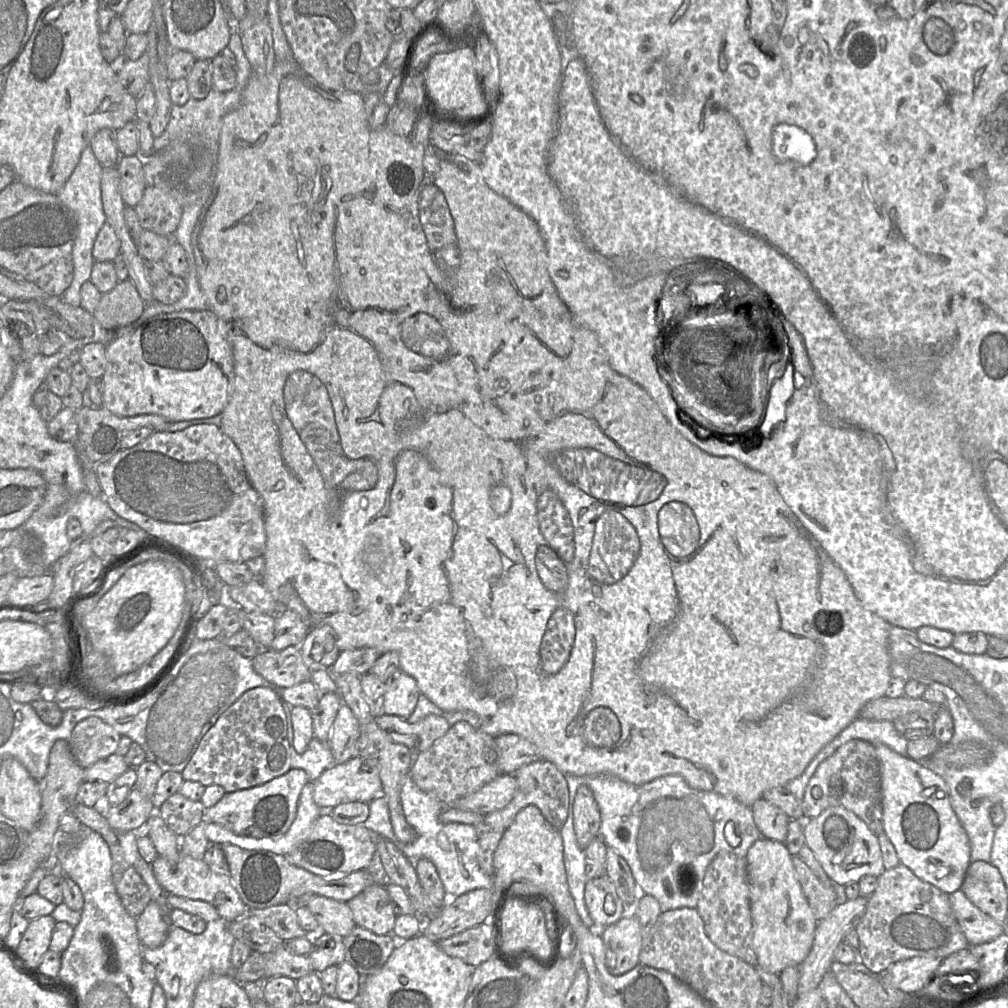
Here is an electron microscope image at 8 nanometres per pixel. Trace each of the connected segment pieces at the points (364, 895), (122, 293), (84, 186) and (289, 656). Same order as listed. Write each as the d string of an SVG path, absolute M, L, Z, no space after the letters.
M372 884L346 903L356 925L378 935L392 933L397 916L383 885Z
M127 279L119 281L111 291L102 293L92 314L102 327L116 329L135 322L145 304L132 281Z
M89 144L81 153L80 160L72 174L62 188L56 193L58 198L76 215L78 231L72 248L73 279L69 287L60 296L70 306L80 307L82 284L90 280L91 270L94 265L92 249L98 232L106 221L103 210L101 177L103 167L94 155Z
M300 644L282 650L262 650L252 658L255 672L276 689L294 686L310 679L312 671L304 664Z

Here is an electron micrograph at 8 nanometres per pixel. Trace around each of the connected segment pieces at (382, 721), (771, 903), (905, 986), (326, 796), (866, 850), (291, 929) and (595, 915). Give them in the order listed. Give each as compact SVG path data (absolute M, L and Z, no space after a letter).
M376 707L375 722L391 740L403 744L409 749L424 751L435 740L442 737L450 729L451 725L441 715L430 714L416 723L408 723L395 715L388 715Z
M763 838L748 850L747 873L753 924L752 945L759 967L780 974L786 967L800 966L813 945L818 921L797 878L792 856L785 844Z
M912 957L891 964L880 973L891 985L907 994L921 991L931 979L944 958Z
M360 756L352 757L350 760L324 771L313 784L313 799L319 807L328 806L333 809L341 803L354 801L369 803L375 797L383 796L377 764L372 759Z
M843 806L827 808L818 817L806 819L803 832L805 844L813 851L823 870L842 886L858 883L865 876L878 877L885 870L878 836Z
M287 903L263 909L248 908L246 915L258 918L283 940L306 936L307 932L299 925L295 909Z
M606 874L587 881L584 897L596 928L605 928L622 918L625 904Z

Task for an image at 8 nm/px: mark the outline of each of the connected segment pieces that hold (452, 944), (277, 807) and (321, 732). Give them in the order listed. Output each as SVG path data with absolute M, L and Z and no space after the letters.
M488 922L441 939L437 945L448 955L478 966L493 957L492 928Z
M290 769L262 785L225 793L214 806L205 808L203 821L219 824L236 834L253 838L280 836L295 819L301 790L309 781L304 770Z
M326 692L320 694L317 705L310 710L314 738L327 742L341 703L342 699L338 693Z

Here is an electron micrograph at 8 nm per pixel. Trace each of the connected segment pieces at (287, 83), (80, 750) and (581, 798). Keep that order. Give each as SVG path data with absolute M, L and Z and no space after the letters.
M292 58L292 59L287 59L287 60L284 60L284 61L278 61L278 62L276 62L276 64L275 64L275 66L274 66L274 68L273 68L273 70L272 70L272 71L271 71L271 72L269 72L269 73L267 73L267 74L265 74L265 75L257 75L257 74L256 74L256 73L253 73L253 74L252 74L252 75L251 75L251 76L250 76L250 78L249 78L249 80L248 80L248 82L247 82L247 85L246 85L246 87L245 87L245 88L244 88L244 90L243 90L243 92L242 92L242 99L241 99L241 103L240 103L240 105L239 105L239 106L238 106L238 107L237 107L237 108L236 108L236 109L235 109L235 110L233 110L233 111L232 111L232 112L230 112L230 113L228 113L228 114L227 114L227 115L225 115L225 117L224 117L224 118L223 118L223 120L222 120L222 127L221 127L221 132L220 132L220 139L219 139L219 151L218 151L218 158L217 158L217 167L216 167L216 176L215 176L215 180L214 180L214 182L213 182L213 186L212 186L212 189L211 189L211 194L210 194L210 198L209 198L209 199L208 199L208 200L207 200L207 201L206 201L206 202L205 202L205 204L204 204L204 208L203 208L203 210L202 210L202 212L201 212L201 214L200 214L200 216L199 216L199 219L198 219L198 221L197 221L197 223L196 223L196 224L195 224L195 226L194 226L194 228L193 228L193 232L192 232L192 237L191 237L191 245L192 245L192 250L193 250L193 265L194 265L194 268L195 268L195 272L196 272L196 276L197 276L197 280L198 280L198 283L199 283L199 286L200 286L200 288L201 288L201 290L202 290L202 292L203 292L203 293L204 293L204 295L205 295L205 297L206 297L206 304L207 304L207 307L208 307L208 309L207 309L207 310L210 310L210 311L212 311L212 312L213 312L213 313L214 313L214 314L215 314L215 315L216 315L216 316L218 316L218 317L219 317L219 318L221 318L221 319L223 319L223 320L224 320L224 321L225 321L225 322L227 322L227 324L228 324L228 325L229 325L229 341L230 341L230 344L231 344L231 347L232 347L232 352L233 352L233 358L234 358L234 373L235 373L235 376L234 376L234 381L233 381L233 384L232 384L232 389L231 389L231 392L230 392L230 396L229 396L229 400L228 400L228 402L227 402L227 404L226 404L226 406L225 406L225 408L224 408L224 409L223 409L223 411L222 411L222 412L221 412L221 415L222 415L222 417L221 417L221 422L220 422L220 425L219 425L219 427L220 427L220 429L221 429L221 430L222 430L222 431L223 431L223 432L224 432L224 433L225 433L225 434L226 434L226 435L227 435L227 436L228 436L228 437L229 437L229 438L231 438L231 439L232 439L232 441L233 441L233 442L234 442L234 443L235 443L235 444L236 444L236 446L237 446L237 447L238 447L238 449L239 449L239 450L240 450L240 452L241 452L241 455L242 455L242 459L243 459L243 463L244 463L244 466L245 466L245 470L246 470L246 474L247 474L247 477L248 477L248 479L249 479L249 481L250 481L250 483L251 483L251 485L252 485L252 486L253 486L253 488L254 488L254 489L255 489L255 490L256 490L256 491L257 491L257 492L258 492L258 494L259 494L259 495L260 495L260 496L261 496L261 498L262 498L262 500L263 500L263 505L264 505L264 526L265 526L265 532L266 532L266 546L265 546L265 550L264 550L264 553L263 553L263 558L264 558L264 560L265 560L265 569L264 569L264 573L263 573L263 575L262 575L262 576L261 576L261 583L262 583L262 584L263 584L263 586L264 586L264 587L265 587L265 588L266 588L266 589L267 589L267 590L268 590L268 591L269 591L269 592L270 592L270 593L271 593L271 595L272 595L272 596L273 596L273 597L274 597L274 599L275 599L275 600L276 600L276 601L277 601L277 602L279 602L279 603L280 603L280 604L282 604L282 605L284 605L284 607L285 607L285 608L286 608L286 609L291 609L291 610L293 610L293 611L295 611L295 612L296 612L296 613L298 613L298 614L299 614L299 616L300 616L300 617L301 617L301 619L302 619L302 620L303 620L303 622L305 622L305 623L306 623L306 624L307 624L307 625L308 625L308 627L309 627L309 630L310 630L310 629L311 629L311 628L314 628L314 627L316 627L316 626L320 626L320 625L325 625L325 624L326 624L326 625L329 625L329 626L331 626L331 627L332 627L332 629L333 629L333 630L334 630L334 632L335 632L335 636L336 636L336 646L337 646L337 648L338 648L338 649L339 649L339 651L340 651L340 652L341 652L341 651L344 651L344 650L351 650L351 649L357 649L357 648L375 648L375 649L376 649L376 650L378 650L378 651L379 651L379 652L380 652L380 653L381 653L381 654L384 654L384 653L386 653L386 652L388 652L388 651L396 651L396 652L397 652L397 653L398 653L398 655L399 655L399 669L400 669L400 670L401 670L401 671L403 671L403 672L404 672L404 673L406 673L406 674L408 674L408 675L410 675L410 676L411 676L411 677L413 677L413 678L414 678L414 679L415 679L415 681L416 681L416 684L417 684L417 686L418 686L418 689L419 689L419 691L420 691L420 694L423 694L423 695L425 695L425 696L426 696L426 697L427 697L427 698L428 698L428 699L429 699L429 700L430 700L430 701L431 701L431 702L432 702L432 703L433 703L433 704L435 704L435 705L436 705L436 706L437 706L437 707L438 707L438 708L440 708L440 709L441 709L441 710L443 710L443 711L446 711L446 712L449 712L449 711L464 711L464 710L465 710L465 711L472 711L472 712L474 712L474 713L476 713L476 714L477 714L477 715L478 715L478 716L479 716L479 718L480 718L480 730L482 730L482 731L484 731L484 732L485 732L485 733L487 733L487 734L489 734L489 735L492 735L492 736L499 736L499 735L504 735L504 734L516 734L516 735L519 735L519 736L521 736L521 737L523 737L523 738L525 738L525 739L527 739L527 740L528 740L528 741L530 741L530 742L532 742L532 743L533 743L533 744L534 744L534 745L535 745L535 746L536 746L536 747L537 747L537 750L538 750L538 752L539 752L539 754L540 754L540 756L541 756L541 758L542 758L542 759L543 759L543 760L546 760L546 761L549 761L549 762L551 762L551 763L553 763L553 764L554 764L554 765L555 765L555 766L556 766L556 767L557 767L557 768L558 768L558 769L559 769L559 770L560 770L560 771L561 771L561 772L562 772L562 773L564 773L564 774L565 774L565 775L566 775L566 774L571 774L571 775L574 775L574 776L600 776L600 775L608 775L608 776L614 776L614 777L617 777L617 778L619 778L619 779L621 779L621 780L623 780L623 781L625 781L625 782L627 782L627 783L630 783L630 784L632 784L632 785L636 785L636 786L641 786L641 785L644 785L644 784L647 784L647 783L649 783L649 782L651 782L651 781L653 781L653 780L655 780L655 779L657 779L657 778L659 778L659 777L662 777L662 776L666 776L666 775L672 775L672 774L677 774L677 775L680 775L680 776L682 776L682 777L683 777L683 778L684 778L684 780L685 780L685 781L686 781L686 782L687 782L687 783L688 783L688 785L689 785L689 786L690 786L690 787L691 787L691 788L693 788L693 789L696 789L696 790L700 790L700 791L711 791L711 792L715 792L715 793L718 793L718 794L721 794L721 795L723 795L723 796L727 796L727 797L730 797L730 798L733 798L733 799L735 799L735 800L737 800L737 801L738 801L738 802L740 802L740 803L742 803L742 804L743 804L743 805L745 805L745 806L747 806L747 807L750 807L750 808L751 808L751 807L752 807L752 806L753 806L753 804L754 804L754 803L755 803L755 801L757 801L757 800L758 800L758 799L761 799L761 798L762 798L762 796L763 796L763 794L764 794L764 792L766 792L766 791L767 791L767 790L769 790L769 789L772 789L772 788L776 788L776 787L786 787L786 785L787 785L787 783L788 783L788 782L790 782L790 781L791 781L791 780L793 780L793 779L795 779L795 778L797 778L797 777L798 777L798 776L800 776L800 775L801 775L801 774L802 774L802 773L803 773L803 772L804 772L804 770L805 770L805 769L806 769L806 768L807 768L807 766L808 766L808 765L809 765L809 764L810 764L810 762L811 762L811 761L812 761L812 760L813 760L813 759L814 759L814 757L815 757L815 756L816 756L816 755L817 755L817 754L818 754L818 753L819 753L819 752L820 752L820 750L821 750L821 749L822 749L822 748L823 748L823 747L825 747L825 746L826 746L826 745L827 745L827 744L828 744L828 743L830 743L830 742L831 742L831 741L832 741L832 740L833 740L833 739L834 739L834 738L835 738L835 737L836 737L836 736L837 736L837 735L839 735L839 734L840 734L840 733L841 733L841 732L842 732L842 731L843 731L843 730L844 730L844 729L845 729L845 728L846 728L846 727L847 727L847 726L848 726L848 725L850 725L850 724L851 724L851 723L852 723L852 722L853 722L853 721L854 721L854 720L855 720L855 719L856 719L856 718L857 718L857 717L858 717L858 715L859 715L859 711L860 711L860 710L861 710L861 708L862 708L862 707L863 707L863 706L864 706L864 705L865 705L865 704L866 704L866 703L868 703L868 702L869 702L869 701L872 701L872 700L875 700L875 699L878 699L878 698L881 698L881 697L883 697L883 696L889 696L889 695L890 695L890 684L891 684L891 681L892 681L892 676L891 676L891 672L890 672L890 662L891 662L891 659L890 659L890 655L889 655L889 651L888 651L888 643L889 643L889 632L890 632L890 629L891 629L891 626L892 626L892 625L891 625L891 624L889 624L889 623L888 623L888 622L887 622L887 621L886 621L886 620L884 620L884 619L883 619L883 618L881 618L881 617L879 617L879 616L878 616L878 615L876 615L876 614L875 614L875 613L873 613L873 612L871 612L871 611L869 611L869 610L866 610L866 609L865 609L865 608L864 608L864 607L863 607L863 606L862 606L862 605L861 605L861 603L860 603L860 602L859 602L859 600L858 600L858 599L857 599L857 597L856 597L856 596L855 596L855 593L854 593L854 590L853 590L853 588L852 588L852 586L851 586L851 584L850 584L850 582L849 582L849 581L848 581L848 579L847 579L847 577L846 577L846 575L845 575L845 573L844 573L844 572L843 572L843 571L842 571L842 569L841 569L841 568L840 568L840 567L839 567L839 566L838 566L838 565L837 565L837 564L836 564L836 563L835 563L835 562L834 562L834 561L833 561L833 560L832 560L832 558L831 558L831 557L830 557L830 556L829 556L829 555L828 555L828 554L827 554L827 553L826 553L826 551L825 551L825 550L824 550L824 549L823 549L823 548L822 548L822 547L821 547L821 545L820 545L820 544L819 544L819 543L818 543L818 542L817 542L817 541L816 541L816 540L815 540L815 539L814 539L814 538L813 538L813 537L812 537L812 536L811 536L811 535L810 535L810 534L809 534L809 533L808 533L808 532L807 532L807 531L806 531L806 529L805 529L805 528L804 528L804 527L803 527L803 526L802 526L802 524L801 524L801 523L800 523L800 522L799 522L799 520L798 520L798 519L797 519L797 518L796 518L796 516L795 516L795 515L794 515L794 514L793 514L793 512L792 512L792 511L791 511L791 510L790 510L790 508L789 508L789 507L788 507L788 506L787 506L787 505L786 505L786 503L785 503L785 502L784 502L784 500L783 500L783 499L782 499L782 497L781 497L781 495L780 495L780 494L779 494L779 492L778 492L778 491L777 491L777 489L776 489L776 486L775 486L775 485L774 485L774 483L773 483L773 481L772 481L772 480L771 480L771 479L770 479L770 478L769 478L769 477L768 477L768 476L767 476L767 475L765 475L765 474L763 474L763 473L761 473L761 472L758 472L758 471L756 471L756 470L753 470L753 469L751 469L751 468L749 468L749 467L747 467L747 466L746 466L746 465L744 465L744 464L743 464L743 463L741 463L741 462L740 462L740 461L738 461L738 460L737 460L737 459L735 459L735 458L733 458L733 457L720 457L720 456L713 456L713 455L710 455L710 454L708 454L708 453L706 453L706 452L704 452L704 451L703 451L703 450L701 450L701 449L700 449L700 448L698 448L698 447L697 447L697 446L695 446L695 445L694 445L694 444L692 444L692 443L690 443L690 442L689 442L689 441L688 441L688 440L687 440L687 439L685 439L685 438L684 438L684 437L683 437L683 436L681 436L681 435L680 435L680 434L679 434L679 432L677 432L677 431L676 431L676 430L675 430L675 428L674 428L674 427L672 427L672 425L671 425L671 424L670 424L670 423L669 423L669 422L668 422L668 420L667 420L667 419L666 419L666 418L665 418L665 417L664 417L664 416L663 416L663 414L662 414L662 413L661 413L661 411L660 411L660 410L659 410L659 408L658 408L658 406L657 406L657 404L656 404L656 403L655 403L655 402L654 402L654 400L653 400L653 399L652 399L652 398L651 398L651 397L650 397L650 395L649 395L649 394L648 394L648 393L647 393L647 392L646 392L646 391L645 391L645 390L644 390L644 389L643 389L643 388L641 388L641 387L640 387L640 386L639 386L639 385L637 385L637 384L636 384L636 383L634 383L634 382L633 382L633 381L631 381L631 380L630 380L630 379L628 379L628 378L627 378L627 377L625 377L625 376L623 376L623 375L621 375L621 374L619 374L619 373L618 373L618 372L617 372L617 371L615 371L615 370L614 370L614 369L613 369L613 368L612 368L612 366L611 366L611 365L610 365L610 362L609 362L609 359L608 359L608 356L607 356L607 354L606 354L606 351L605 351L605 350L604 350L604 349L603 349L603 347L602 347L602 346L601 346L601 345L600 345L600 343L599 343L599 341L598 341L598 339L597 339L597 336L596 336L596 334L595 334L595 333L594 333L594 332L593 332L593 331L591 331L591 330L590 330L590 329L588 329L588 328L586 328L586 327L584 327L584 326L582 326L582 325L580 325L580 324L579 324L579 323L577 323L577 322L576 322L576 320L575 320L575 319L574 319L574 317L573 317L573 316L572 316L572 314L571 314L571 312L570 312L570 310L569 310L569 309L568 309L568 307L567 307L567 306L566 306L566 305L565 305L565 303L564 303L564 302L563 302L563 301L562 301L562 300L561 300L561 298L560 298L560 297L559 297L559 295L558 295L558 293L557 293L557 291L556 291L556 289L555 289L555 286L554 286L554 284L553 284L553 282L552 282L552 280L551 280L551 278L550 278L550 275L549 275L549 273L548 273L548 269L547 269L547 252L546 252L546 245L545 245L545 241L544 241L544 238L543 238L543 236L542 236L542 234L541 234L541 231L540 231L540 229L539 229L539 227L538 227L538 225L537 225L537 224L536 224L536 222L535 222L535 221L534 221L534 220L533 220L533 219L532 219L532 218L531 218L531 217L530 217L530 216L528 216L528 215L527 215L527 214L526 214L526 213L524 213L524 212L523 212L523 211L522 211L522 210L520 210L520 209L519 209L519 208L518 208L518 207L516 207L516 206L515 206L515 205L513 205L513 204L512 204L512 203L511 203L511 202L510 202L510 201L508 201L508 200L507 200L507 199L506 199L506 198L505 198L505 197L503 197L503 196L501 196L501 195L499 195L499 194L497 194L497 193L496 193L496 192L494 192L494 191L493 191L493 190L492 190L492 189L491 189L491 188L490 188L490 187L489 187L489 186L488 186L488 185L487 185L487 184L486 184L486 182L485 182L485 180L484 180L484 176L483 176L483 174L482 174L482 169L481 169L481 165L480 165L480 164L477 164L477 163L474 163L474 162L472 162L472 161L470 161L470 160L468 160L468 159L466 159L466 158L465 158L465 157L463 157L463 156L460 156L460 155L456 155L456 154L451 154L451 153L448 153L448 152L446 152L446 151L443 151L443 150L442 150L442 149L440 149L440 148L438 148L438 147L436 147L436 146L434 146L434 145L432 145L432 144L430 144L430 143L428 143L428 144L418 144L418 143L415 143L415 142L414 142L414 141L413 141L413 140L412 140L412 138L411 138L411 136L409 136L409 137L403 137L403 136L399 136L399 135L396 135L396 134L394 134L394 133L392 133L392 132L391 132L391 131L389 131L389 130L388 130L388 129L387 129L387 128L386 128L386 123L385 123L385 126L384 126L384 127L383 127L383 128L379 128L379 129L373 129L373 128L372 128L372 127L371 127L371 126L370 126L370 124L369 124L369 122L368 122L368 118L367 118L367 114L366 114L366 110L365 110L365 103L364 103L364 99L363 99L363 95L362 95L362 94L360 94L360 93L356 93L356 92L351 92L351 91L336 91L336 90L331 90L331 89L329 89L329 88L327 88L327 87L325 87L325 86L323 86L323 85L321 85L321 84L319 84L319 83L318 83L318 82L316 82L316 81L315 81L315 80L314 80L314 79L313 79L313 78L312 78L312 77L311 77L311 76L310 76L310 75L309 75L309 74L307 74L307 73L306 73L306 72L305 72L305 71L304 71L304 69L303 69L303 68L302 68L302 67L301 67L301 66L300 66L300 64L299 64L299 63L298 63L298 62L297 62L297 61L296 61L296 60L295 60L295 59L294 59L294 58Z
M91 716L74 727L69 746L77 763L86 769L116 752L121 734L102 719Z
M585 785L578 788L573 805L574 829L577 842L583 850L599 834L600 810L593 792Z

